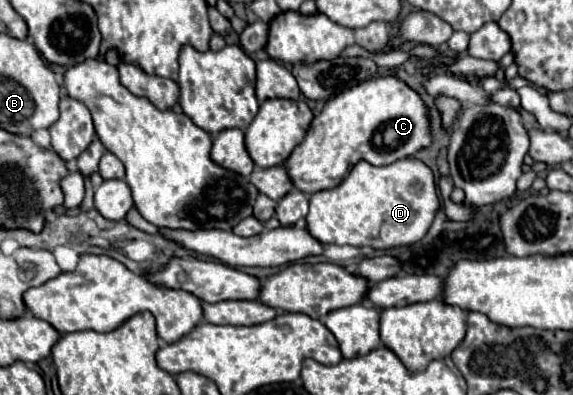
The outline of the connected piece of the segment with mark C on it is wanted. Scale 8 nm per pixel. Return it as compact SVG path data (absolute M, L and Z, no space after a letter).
M394 76L370 78L338 96L330 98L322 112L312 118L304 140L284 160L292 186L304 194L336 188L350 168L366 160L374 166L386 166L408 158L430 144L428 110L420 96Z

